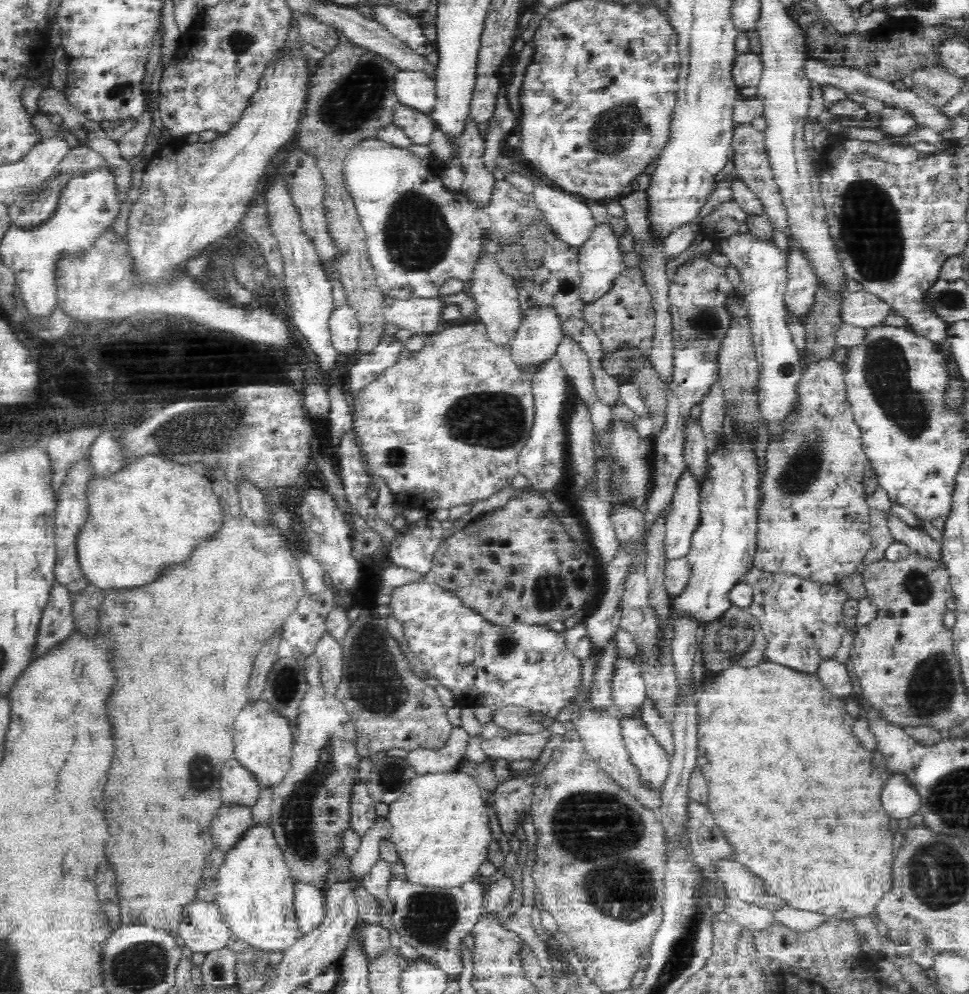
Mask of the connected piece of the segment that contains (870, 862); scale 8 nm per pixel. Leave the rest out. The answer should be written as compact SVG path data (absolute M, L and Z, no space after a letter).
M766 661L750 668L733 665L708 679L702 692L698 694L697 709L697 766L707 782L707 807L731 846L732 858L762 880L766 894L783 900L789 907L846 921L872 916L877 911L877 904L882 900L882 896L892 890L894 846L892 832L888 828L890 818L880 802L880 790L887 771L884 770L886 774L882 774L874 766L872 752L862 748L860 740L854 736L852 726L855 720L844 708L841 698L830 694L815 674L796 672Z

